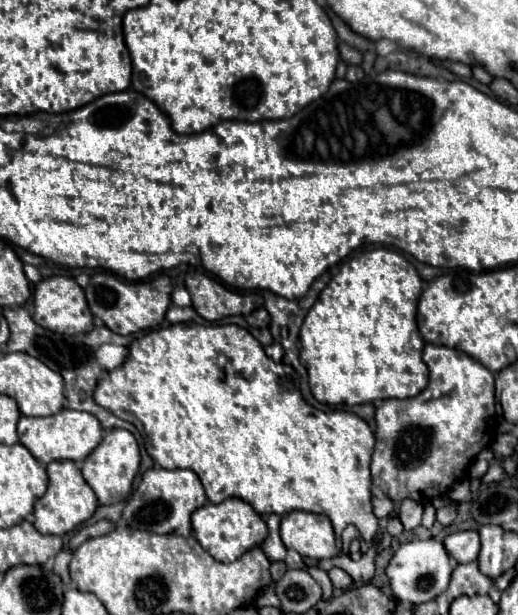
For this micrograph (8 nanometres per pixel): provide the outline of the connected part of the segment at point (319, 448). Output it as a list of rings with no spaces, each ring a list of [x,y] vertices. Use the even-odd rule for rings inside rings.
[[[178,323],[178,325],[164,327],[164,329],[156,331],[154,335],[146,333],[144,337],[134,339],[128,345],[126,361],[118,369],[110,371],[104,379],[98,381],[98,385],[94,389],[94,399],[96,399],[98,405],[102,405],[104,409],[112,411],[116,417],[130,421],[140,431],[140,435],[144,437],[148,455],[160,467],[186,467],[186,469],[194,471],[200,477],[200,481],[204,485],[204,491],[206,491],[206,497],[212,503],[220,503],[220,501],[224,501],[228,497],[238,497],[238,499],[250,503],[256,509],[256,513],[260,513],[260,515],[270,515],[270,513],[284,515],[284,513],[290,513],[290,511],[296,511],[296,509],[310,511],[310,513],[322,513],[322,515],[330,517],[330,521],[334,525],[338,549],[342,547],[341,534],[344,527],[350,525],[350,523],[358,527],[358,531],[362,533],[366,543],[372,543],[372,539],[374,539],[374,535],[378,531],[378,519],[370,511],[370,497],[372,497],[372,493],[370,493],[370,485],[372,485],[372,479],[370,479],[370,455],[372,455],[372,449],[374,449],[374,433],[370,431],[368,423],[364,419],[360,419],[358,415],[348,413],[348,411],[324,413],[324,411],[318,411],[318,409],[310,407],[300,395],[298,377],[296,377],[294,369],[290,365],[284,365],[284,363],[274,363],[270,357],[266,357],[262,345],[246,329],[242,329],[238,325]],[[220,355],[226,357],[226,365],[224,367],[218,365],[218,357]]]

